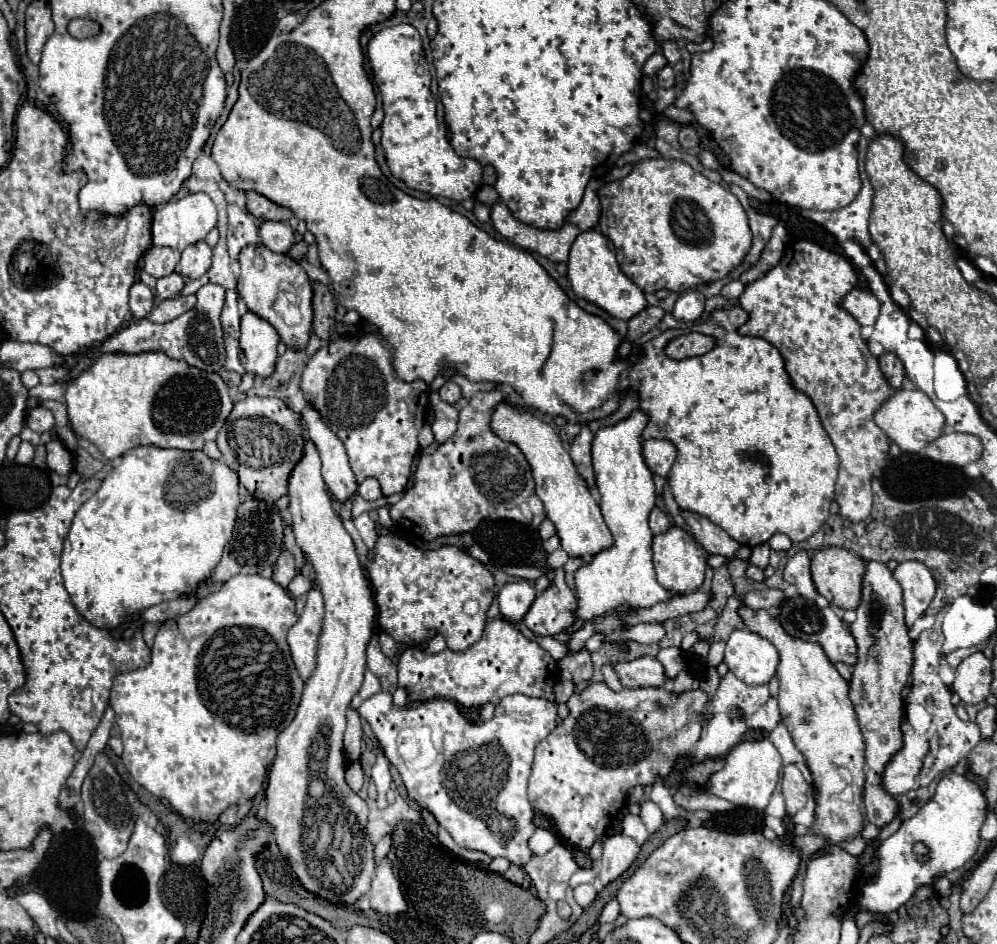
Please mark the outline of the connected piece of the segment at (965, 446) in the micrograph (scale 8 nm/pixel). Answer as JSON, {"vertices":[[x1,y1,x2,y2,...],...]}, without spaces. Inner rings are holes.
{"vertices":[[960,432,942,434,928,444,926,454,934,462,964,466,980,458,980,440,976,440,976,436,972,434,960,434]]}

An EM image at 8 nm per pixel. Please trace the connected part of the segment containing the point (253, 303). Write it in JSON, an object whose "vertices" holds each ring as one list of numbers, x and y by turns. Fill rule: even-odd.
{"vertices":[[250,244,248,248,244,248,238,262,238,296,246,302,248,310,270,322,290,350,304,350,308,346,312,330,312,282,304,268,288,254,276,254,262,244],[258,256,262,258,262,264,254,262],[280,292,284,292,284,310,276,310]]}

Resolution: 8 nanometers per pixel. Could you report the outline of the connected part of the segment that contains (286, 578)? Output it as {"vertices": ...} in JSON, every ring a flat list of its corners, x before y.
{"vertices":[[282,552,280,554,280,560,276,562,276,568,274,568,274,580,280,584,280,586,284,586,284,588,288,588,288,582,292,580,296,576,296,570,294,570,294,558,292,558,292,554,290,552]]}

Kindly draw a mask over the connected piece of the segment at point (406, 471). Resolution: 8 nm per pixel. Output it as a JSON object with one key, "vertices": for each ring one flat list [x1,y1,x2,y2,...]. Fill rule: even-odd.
{"vertices":[[378,334,336,338,322,346,308,362,300,380,300,388,304,392,306,402,320,412,322,422,342,440,358,482,372,476,380,482,382,494,394,494,406,488,408,478,412,474,412,462,418,452,416,438,424,426,428,386,422,380,408,384,396,376,392,366,392,354]]}

